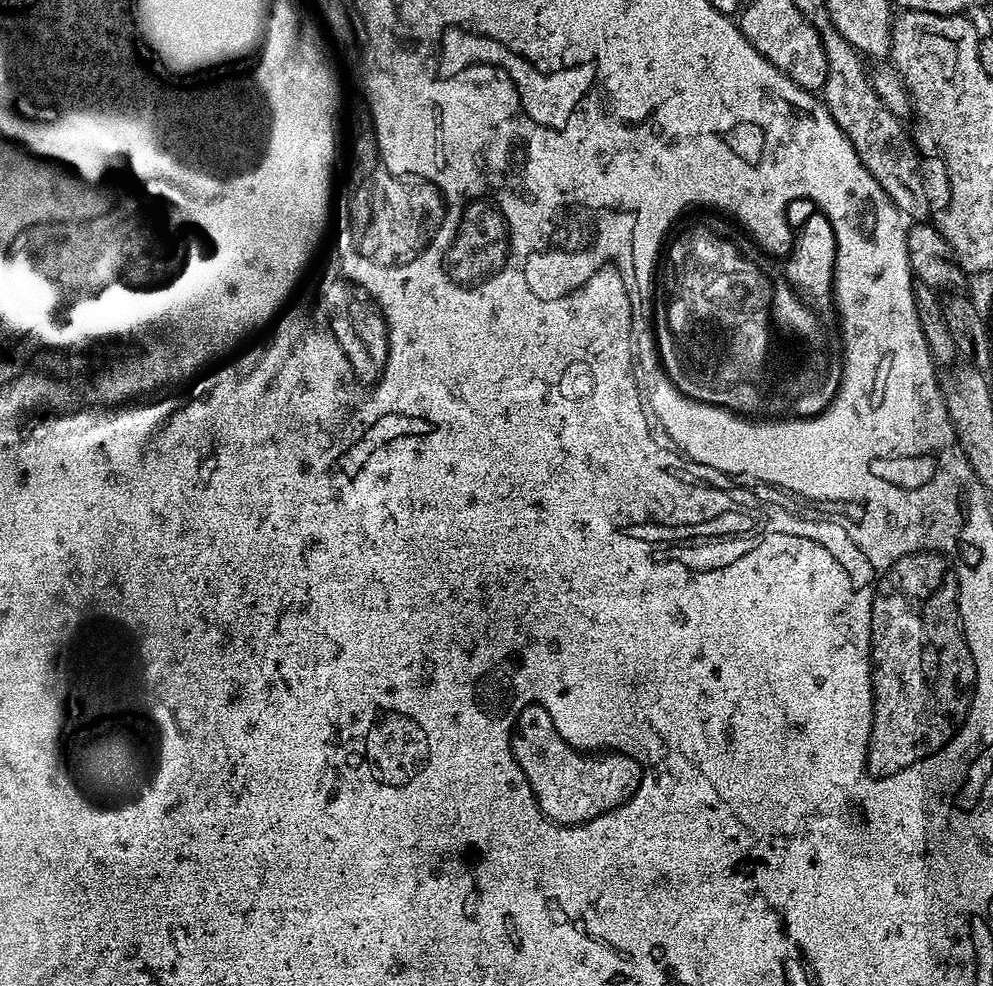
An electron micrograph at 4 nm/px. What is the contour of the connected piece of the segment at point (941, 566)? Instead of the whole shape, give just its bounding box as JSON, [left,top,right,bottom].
[872,552,976,770]

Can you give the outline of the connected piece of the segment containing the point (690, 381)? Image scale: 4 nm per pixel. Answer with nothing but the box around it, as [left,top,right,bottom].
[644,200,848,428]

